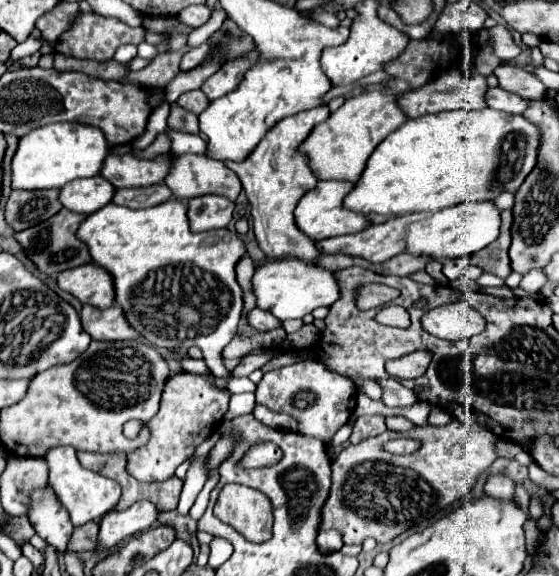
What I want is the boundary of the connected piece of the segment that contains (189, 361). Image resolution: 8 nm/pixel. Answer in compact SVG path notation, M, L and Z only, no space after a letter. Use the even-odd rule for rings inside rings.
M189 355L183 357L181 365L183 365L183 371L191 371L191 373L207 373L207 371L209 371L207 365L205 365L205 361L193 359L193 357L189 357Z

